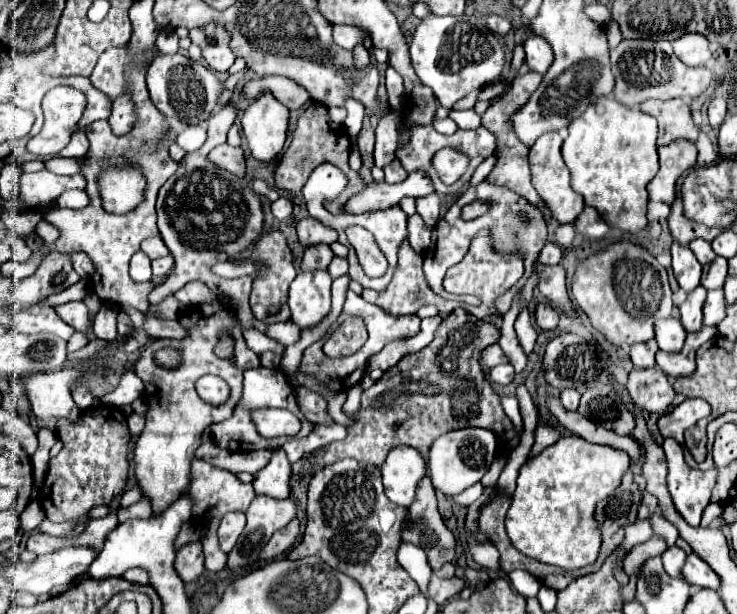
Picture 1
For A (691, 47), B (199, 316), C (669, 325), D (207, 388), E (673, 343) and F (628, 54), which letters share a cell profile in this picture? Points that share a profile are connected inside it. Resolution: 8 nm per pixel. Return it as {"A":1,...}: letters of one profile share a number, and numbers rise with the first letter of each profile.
{"A":1,"B":2,"C":3,"D":4,"E":3,"F":5}

